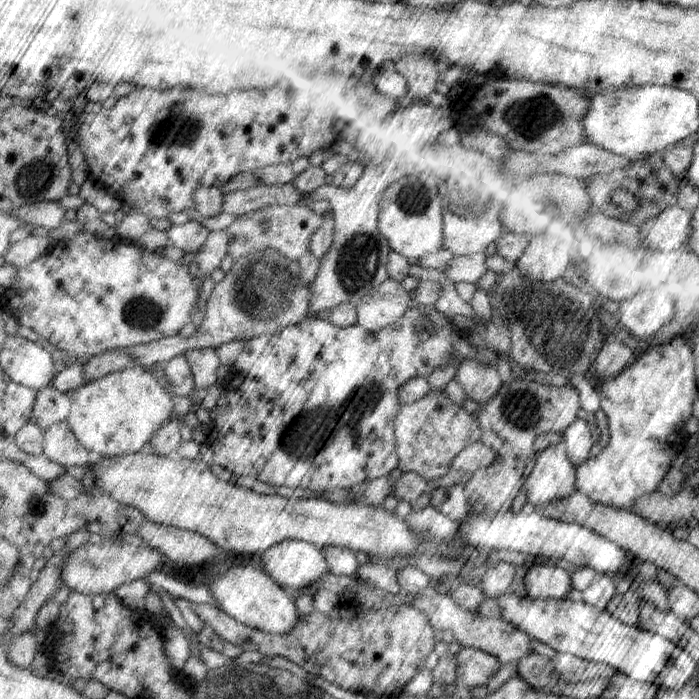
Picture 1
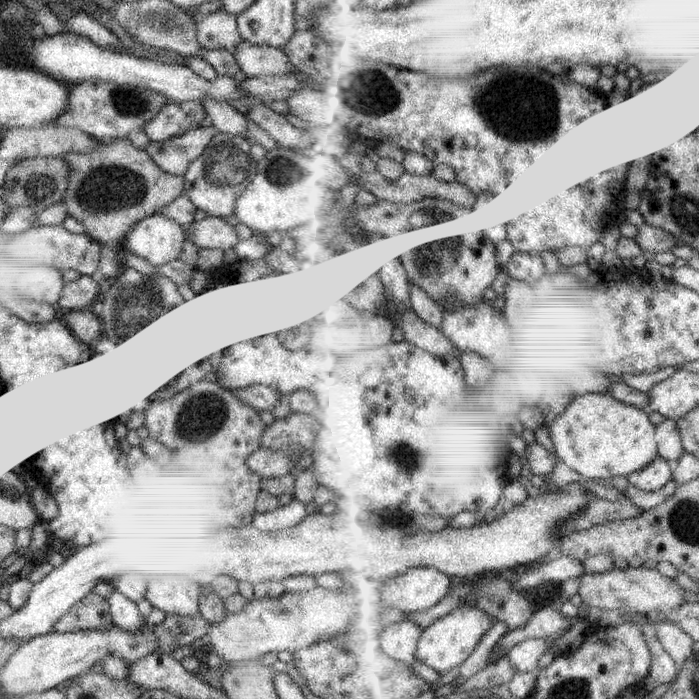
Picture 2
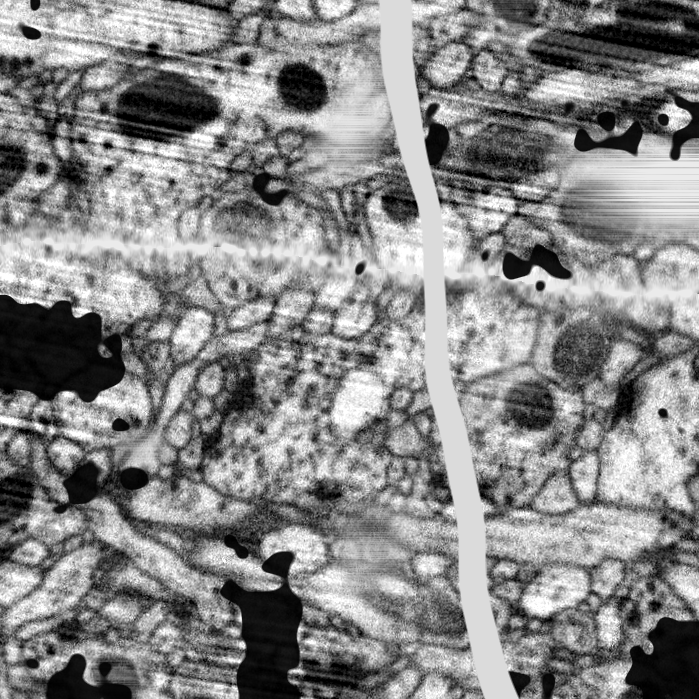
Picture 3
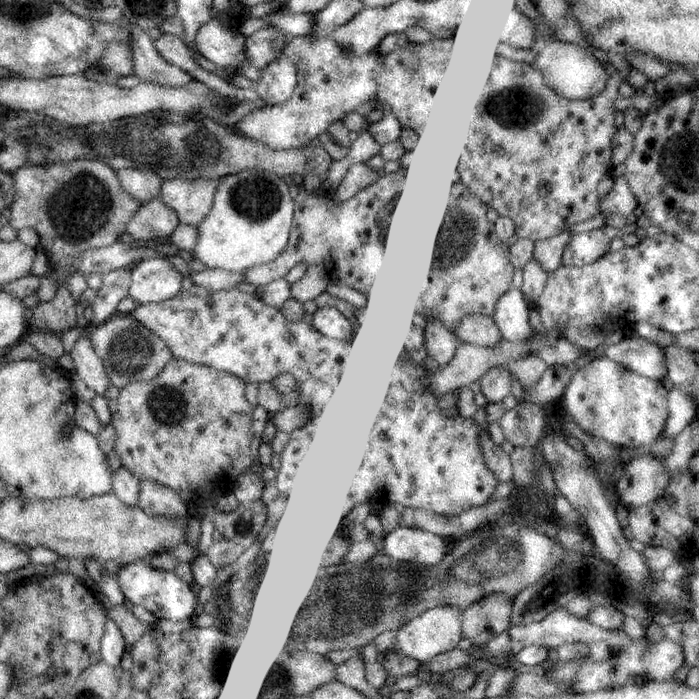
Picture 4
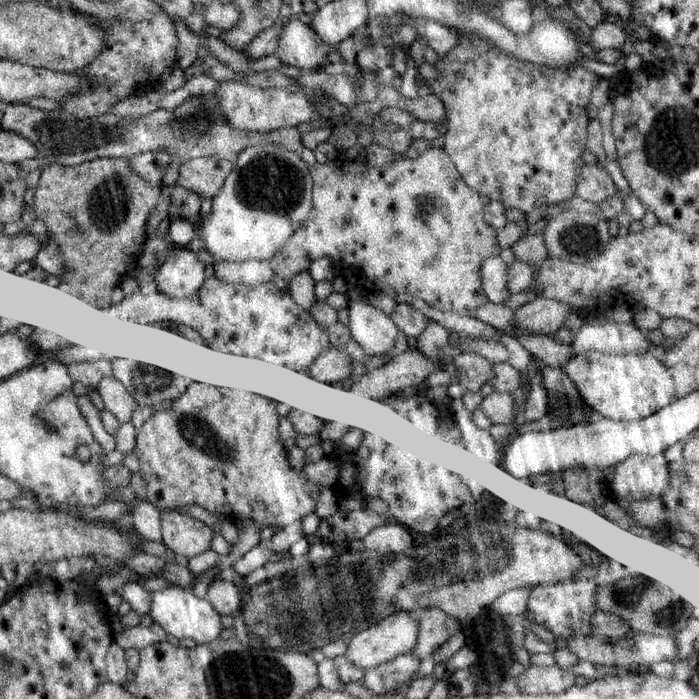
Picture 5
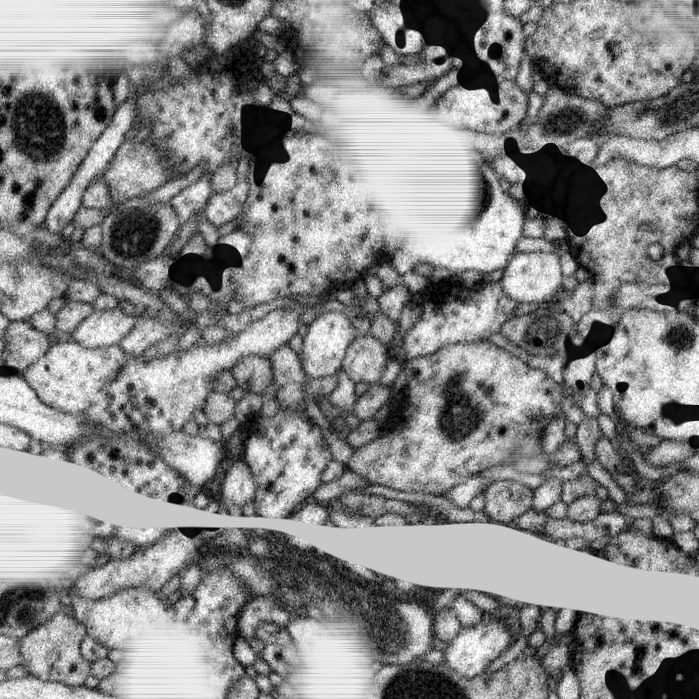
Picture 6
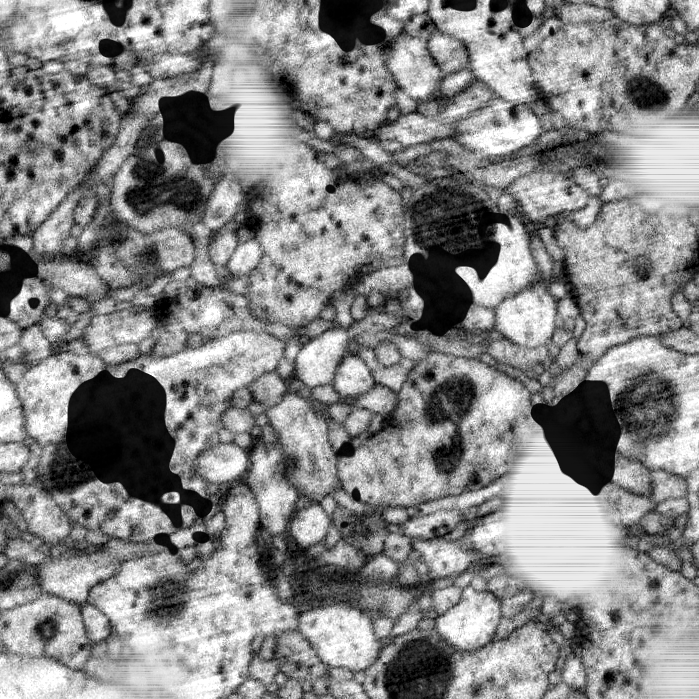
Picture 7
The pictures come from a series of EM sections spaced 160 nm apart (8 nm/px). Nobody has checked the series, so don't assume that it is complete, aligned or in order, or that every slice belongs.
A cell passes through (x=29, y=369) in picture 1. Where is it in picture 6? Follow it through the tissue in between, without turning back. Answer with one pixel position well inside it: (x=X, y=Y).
(x=103, y=328)

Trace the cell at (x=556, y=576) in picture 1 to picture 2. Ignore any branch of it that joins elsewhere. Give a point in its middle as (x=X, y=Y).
(x=177, y=595)

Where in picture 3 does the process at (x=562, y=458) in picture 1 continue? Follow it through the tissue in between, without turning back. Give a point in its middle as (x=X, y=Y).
(x=558, y=498)

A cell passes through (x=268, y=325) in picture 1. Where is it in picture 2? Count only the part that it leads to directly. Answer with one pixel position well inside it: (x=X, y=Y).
(x=480, y=329)

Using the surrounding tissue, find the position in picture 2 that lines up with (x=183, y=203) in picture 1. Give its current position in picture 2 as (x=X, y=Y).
(x=533, y=222)

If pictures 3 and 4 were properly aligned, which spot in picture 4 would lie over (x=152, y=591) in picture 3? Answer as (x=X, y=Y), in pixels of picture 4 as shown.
(x=552, y=594)

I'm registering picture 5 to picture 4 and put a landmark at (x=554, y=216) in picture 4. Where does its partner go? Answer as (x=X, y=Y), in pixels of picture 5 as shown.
(x=548, y=198)

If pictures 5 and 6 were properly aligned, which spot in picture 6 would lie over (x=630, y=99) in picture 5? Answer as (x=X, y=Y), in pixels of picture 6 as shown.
(x=81, y=83)

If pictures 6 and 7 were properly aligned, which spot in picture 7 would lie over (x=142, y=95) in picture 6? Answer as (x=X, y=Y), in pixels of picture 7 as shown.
(x=135, y=125)

